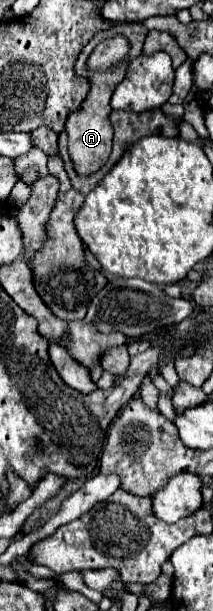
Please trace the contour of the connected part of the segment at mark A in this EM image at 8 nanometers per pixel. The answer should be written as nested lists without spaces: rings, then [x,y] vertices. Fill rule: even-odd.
[[[128,59],[122,65],[118,65],[116,69],[112,69],[110,73],[102,73],[102,71],[88,71],[86,73],[86,79],[90,81],[88,97],[84,99],[80,109],[76,109],[76,111],[72,111],[68,115],[68,121],[66,121],[70,157],[72,157],[72,161],[76,165],[76,171],[80,175],[96,173],[110,157],[110,151],[112,151],[112,127],[110,127],[108,115],[110,115],[112,109],[108,107],[108,101],[110,101],[116,85],[126,77],[126,69],[128,69]]]

